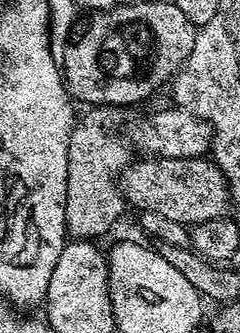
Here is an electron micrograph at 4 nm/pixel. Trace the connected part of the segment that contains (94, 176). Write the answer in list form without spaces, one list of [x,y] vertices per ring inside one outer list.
[[[90,108],[85,111],[87,114],[77,119],[75,121],[72,132],[70,133],[70,147],[68,148],[68,196],[66,197],[66,233],[71,239],[74,240],[98,240],[101,234],[106,234],[114,225],[118,222],[118,217],[121,216],[125,210],[128,210],[128,203],[123,195],[122,187],[120,185],[119,179],[116,177],[121,175],[122,171],[130,165],[132,161],[132,155],[130,155],[130,150],[125,146],[124,143],[118,139],[118,134],[109,126],[109,122],[113,120],[115,111],[110,108]]]

